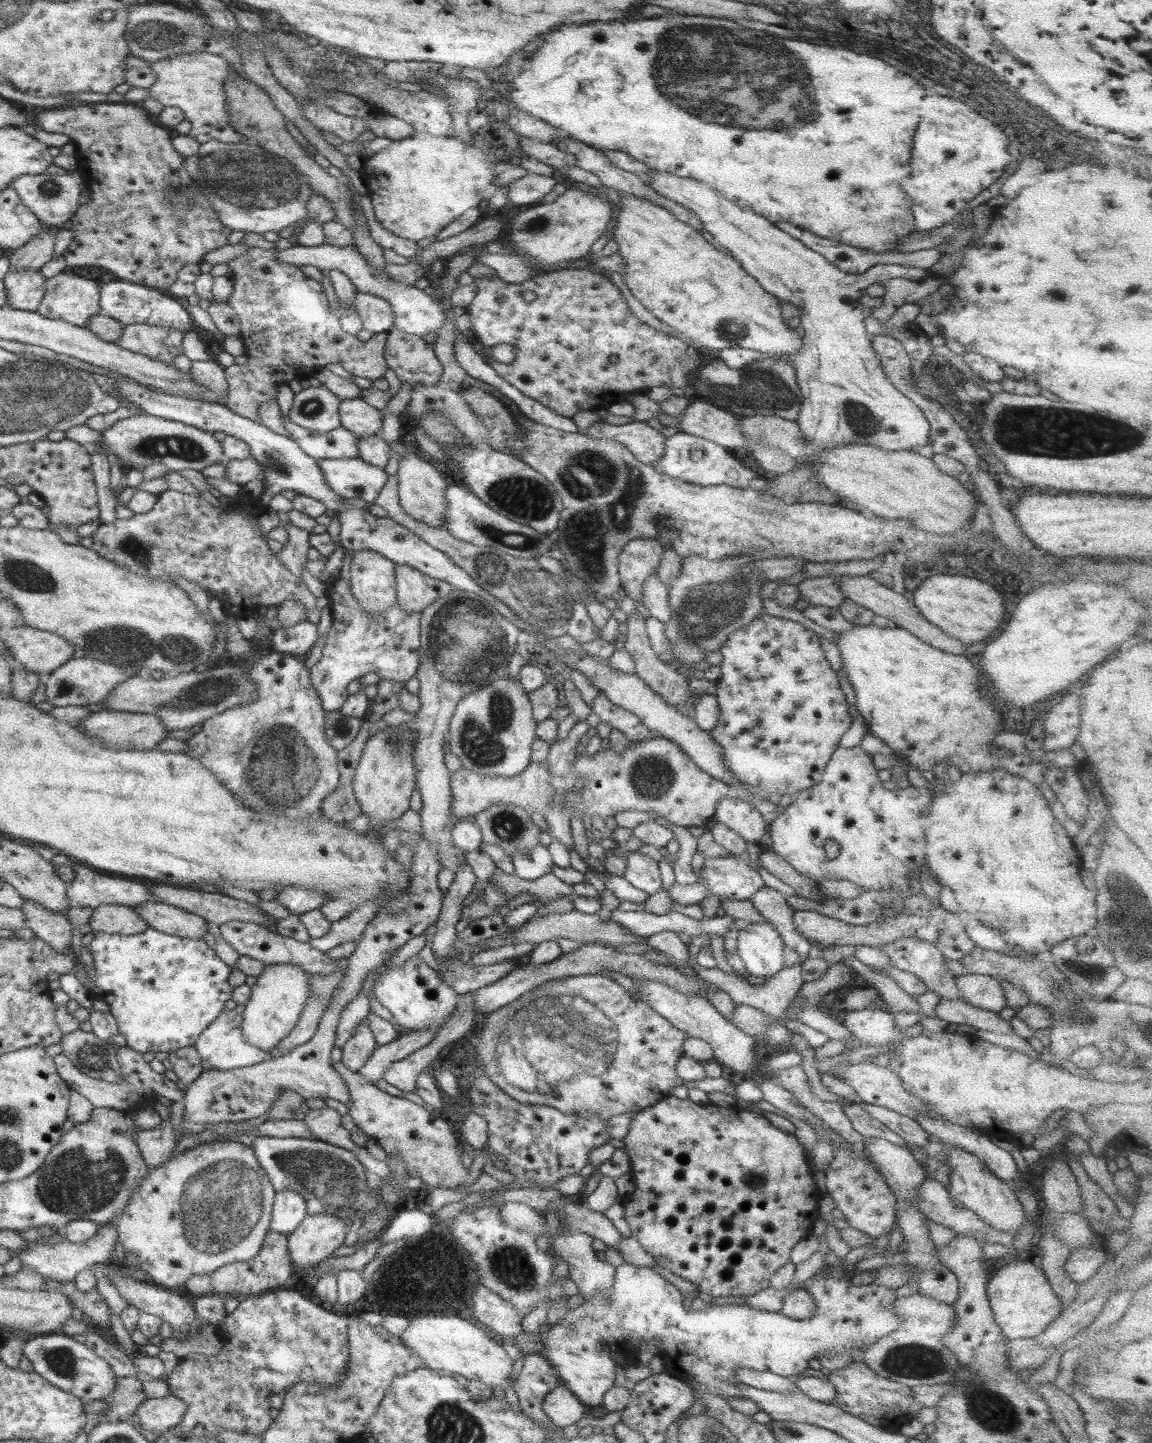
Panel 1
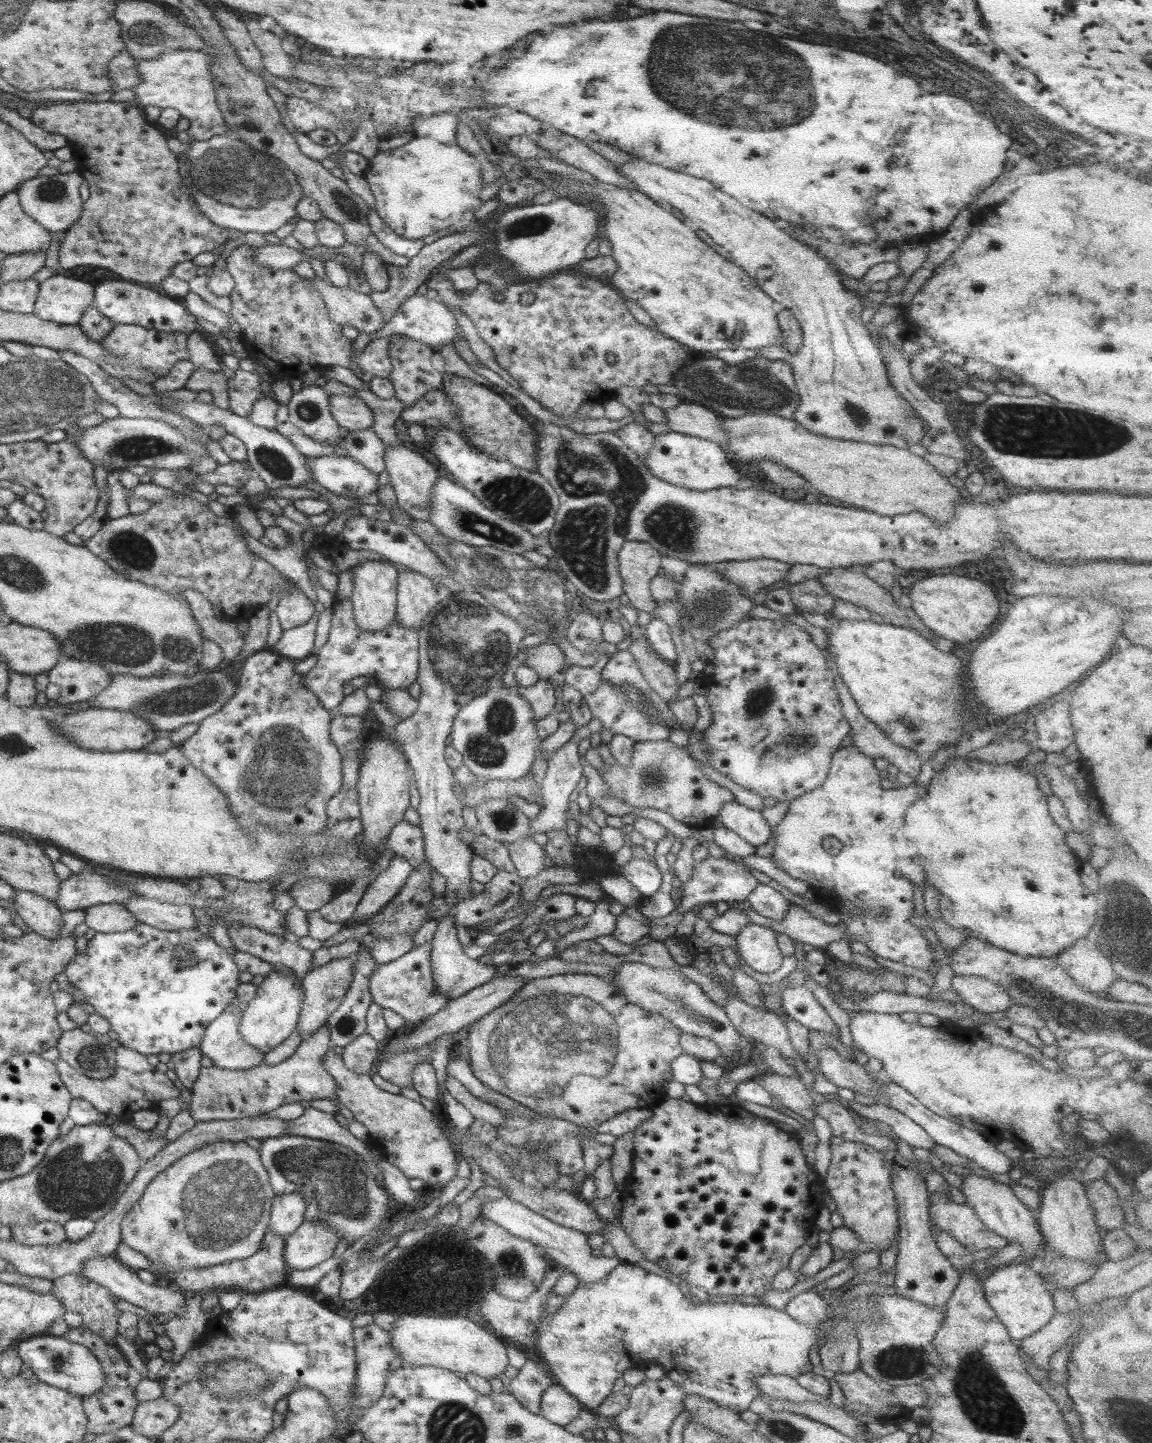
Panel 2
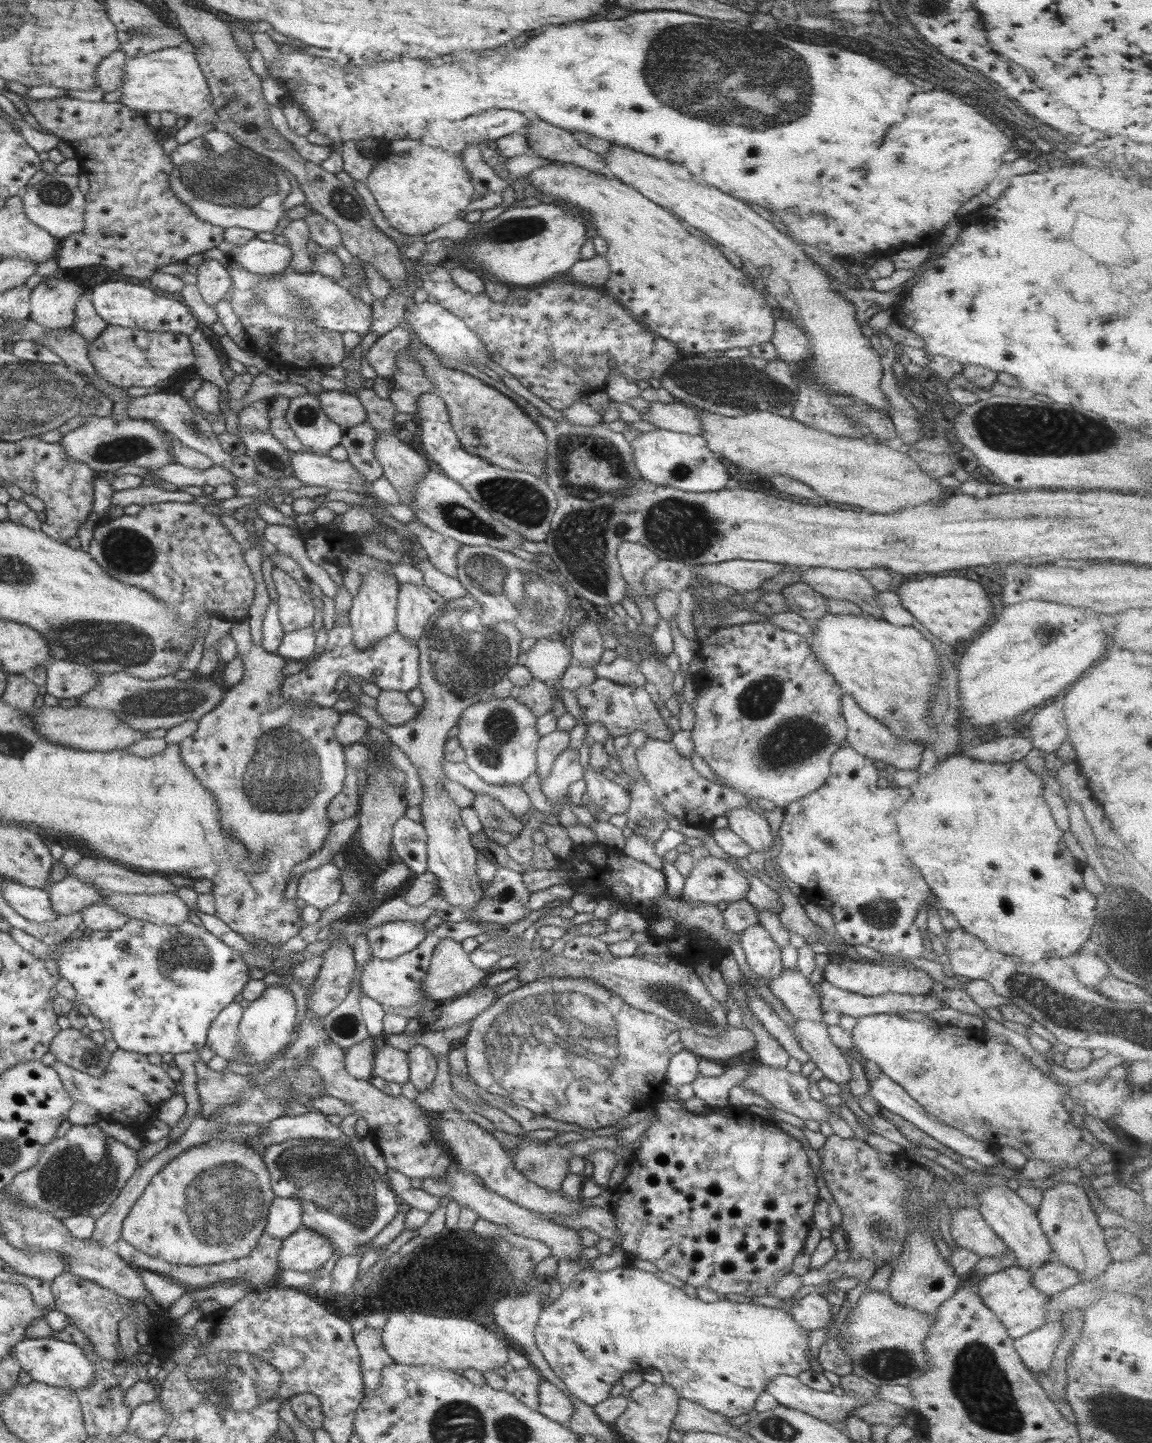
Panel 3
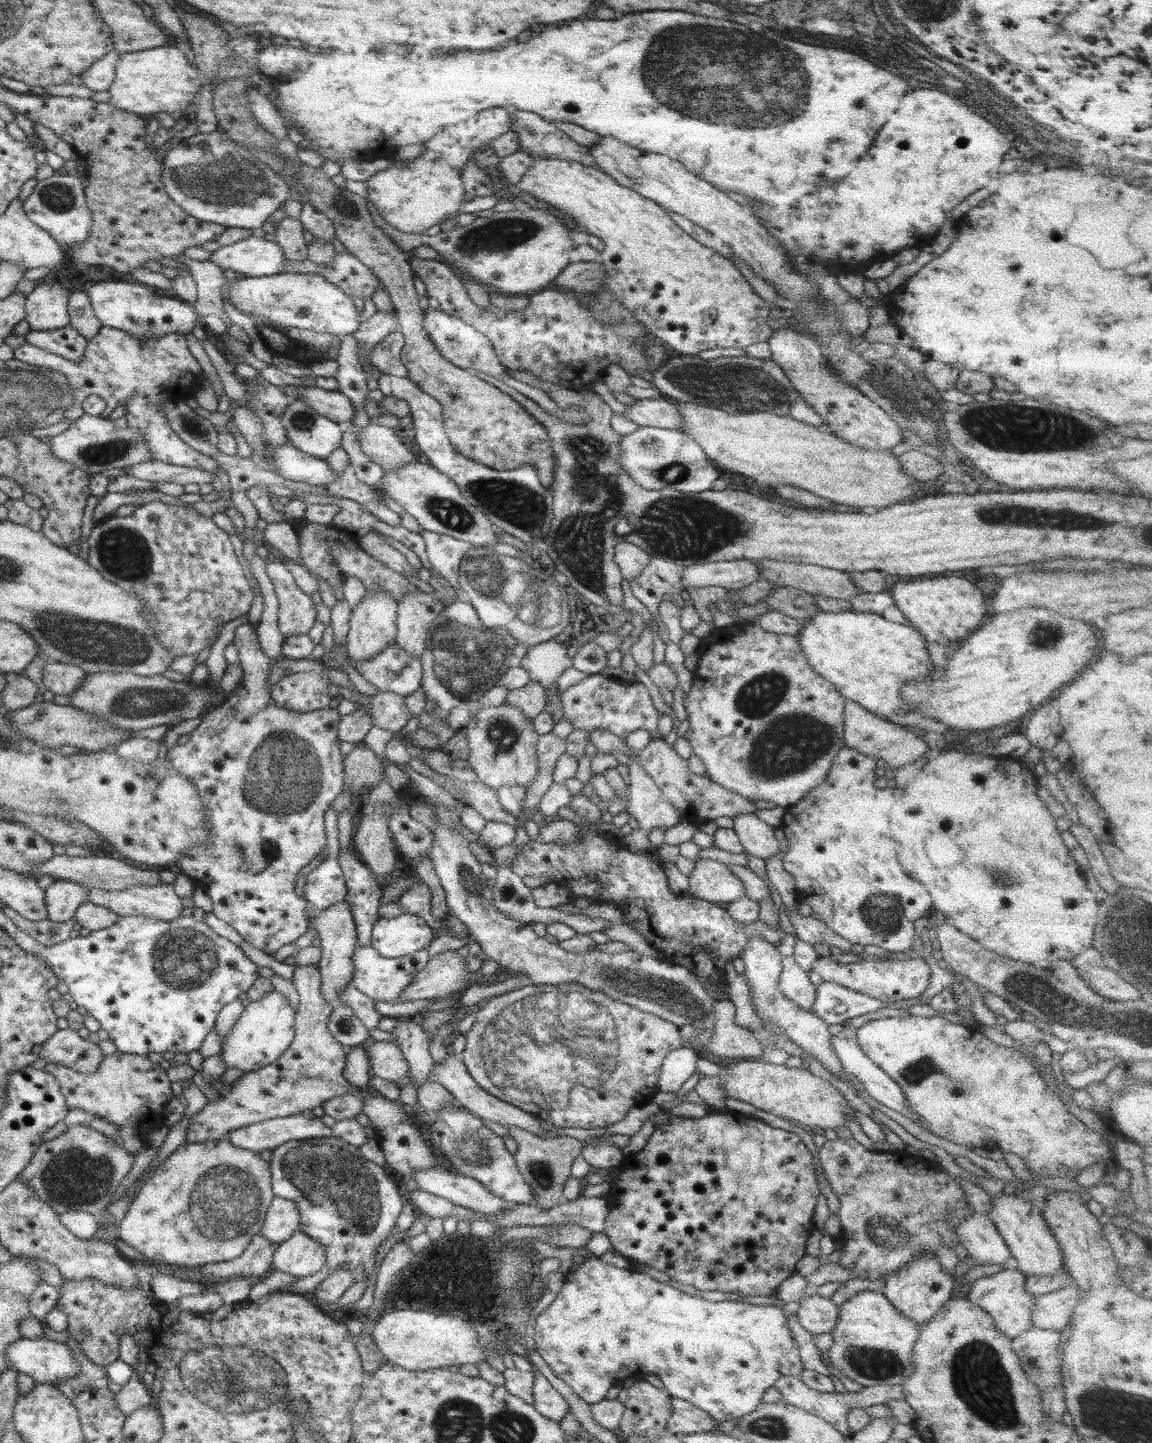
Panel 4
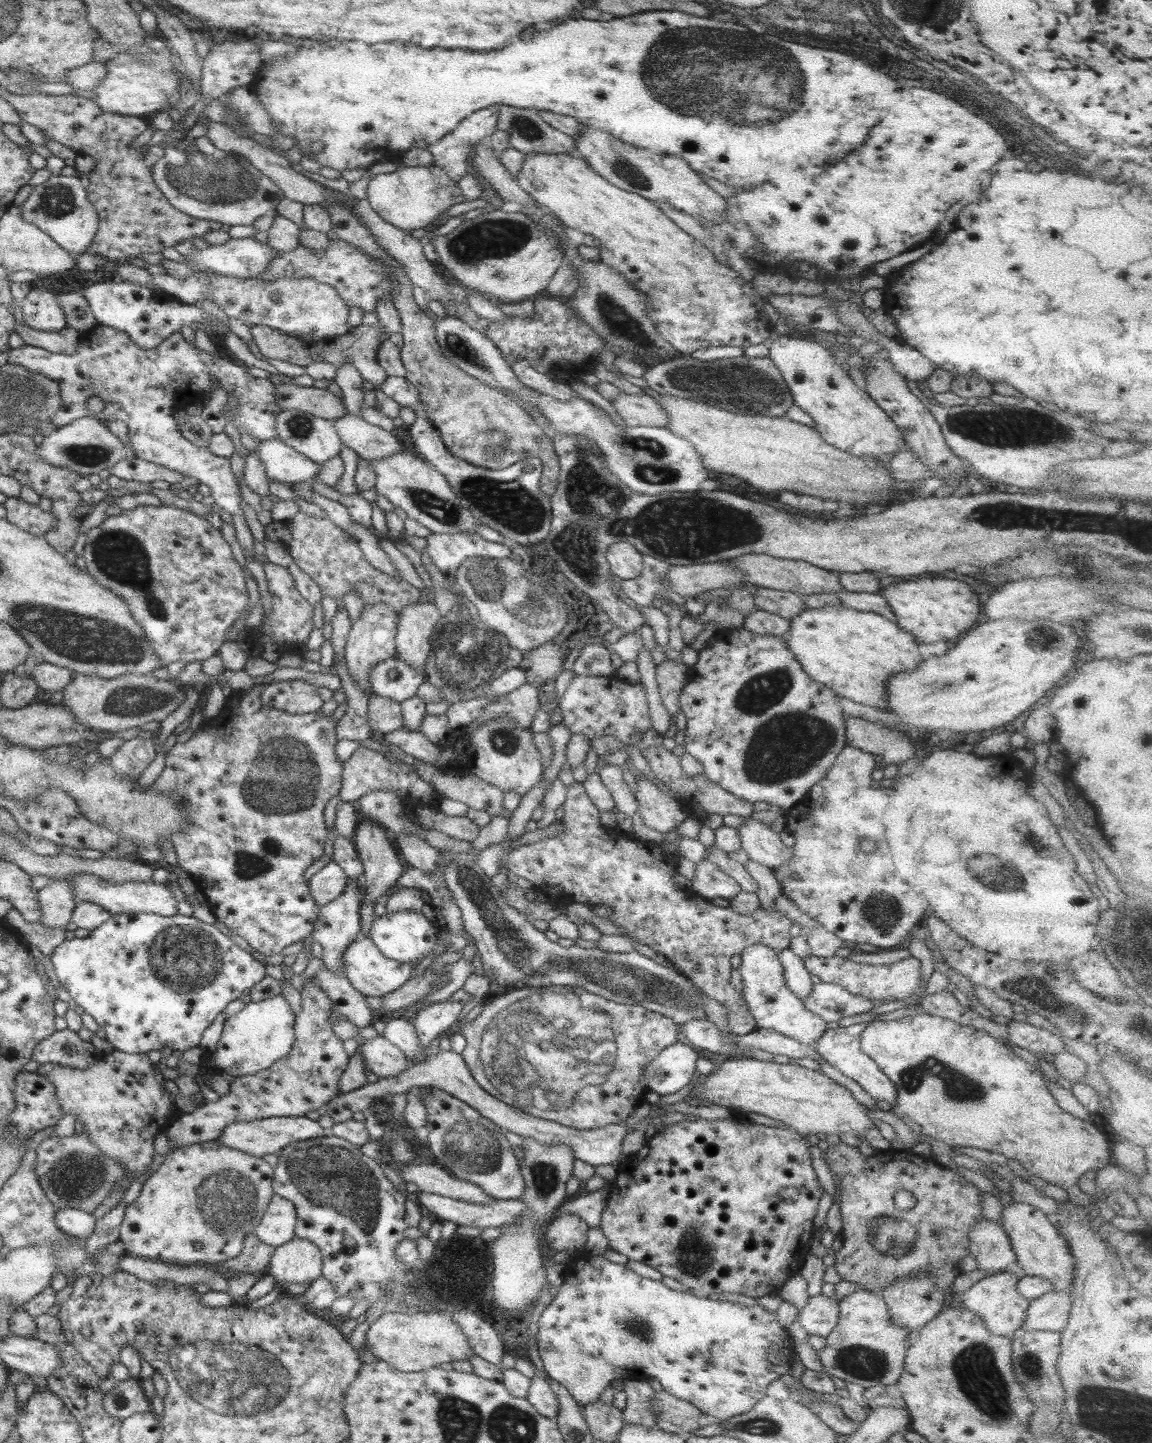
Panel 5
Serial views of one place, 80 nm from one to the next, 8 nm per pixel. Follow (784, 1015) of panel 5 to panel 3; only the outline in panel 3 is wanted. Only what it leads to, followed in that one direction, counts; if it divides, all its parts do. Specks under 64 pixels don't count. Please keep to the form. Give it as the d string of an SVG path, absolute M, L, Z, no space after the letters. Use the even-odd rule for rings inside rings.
M758 923L746 928L741 934L739 943L750 970L764 978L777 977L783 970L781 948L770 934ZM796 1016L796 1025L793 1034L798 1040L802 1050L808 1052L812 1062L822 1070L823 1078L828 1078L836 1084L850 1084L852 1074L840 1048L832 1042L825 1022L813 1020L800 1020Z

